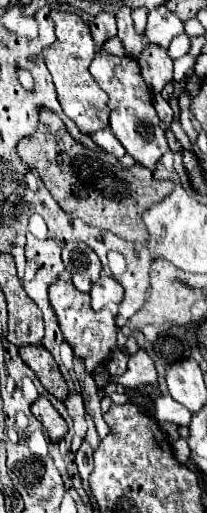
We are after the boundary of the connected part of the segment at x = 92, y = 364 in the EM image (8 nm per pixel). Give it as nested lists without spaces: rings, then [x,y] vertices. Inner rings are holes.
[[[57,279],[49,287],[49,299],[55,309],[55,315],[59,319],[59,327],[67,339],[67,343],[73,347],[73,353],[83,359],[87,373],[93,373],[93,369],[105,361],[111,351],[117,347],[117,327],[115,327],[115,315],[109,309],[101,309],[95,313],[91,309],[91,299],[87,293],[81,293],[75,289],[71,281]]]

